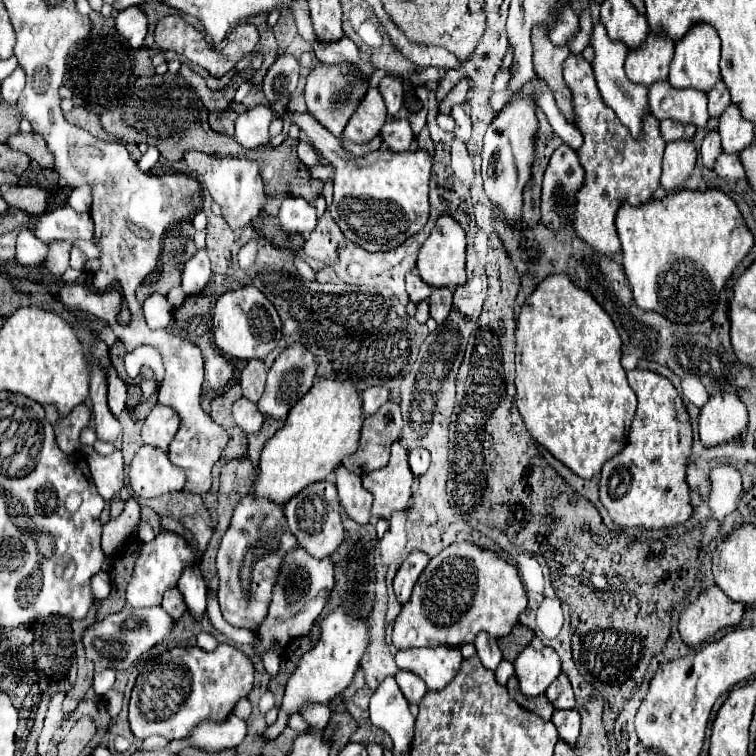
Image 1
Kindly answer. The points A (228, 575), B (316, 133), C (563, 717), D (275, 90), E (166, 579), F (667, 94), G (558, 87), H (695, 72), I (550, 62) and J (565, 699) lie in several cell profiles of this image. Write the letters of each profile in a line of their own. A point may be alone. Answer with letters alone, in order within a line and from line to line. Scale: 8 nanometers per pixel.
A
B
C
D
E
F
G I
H
J

